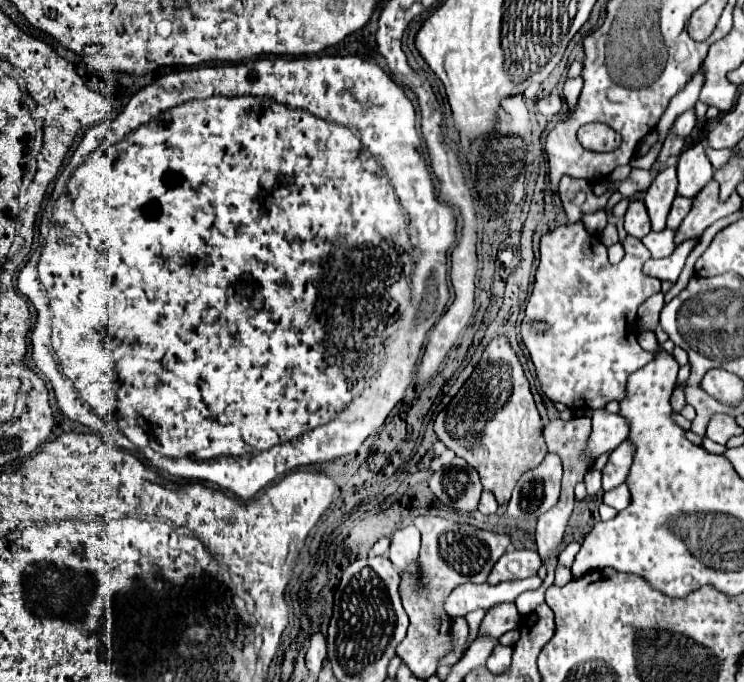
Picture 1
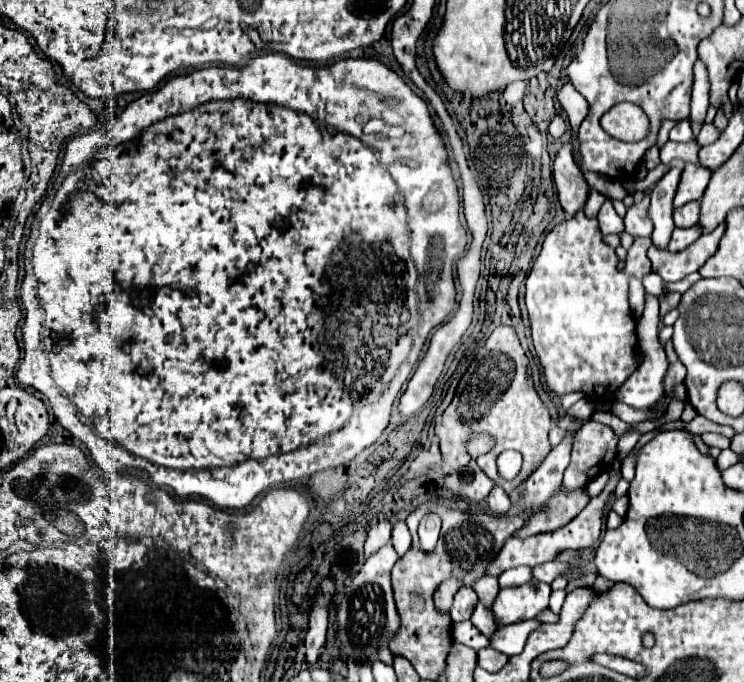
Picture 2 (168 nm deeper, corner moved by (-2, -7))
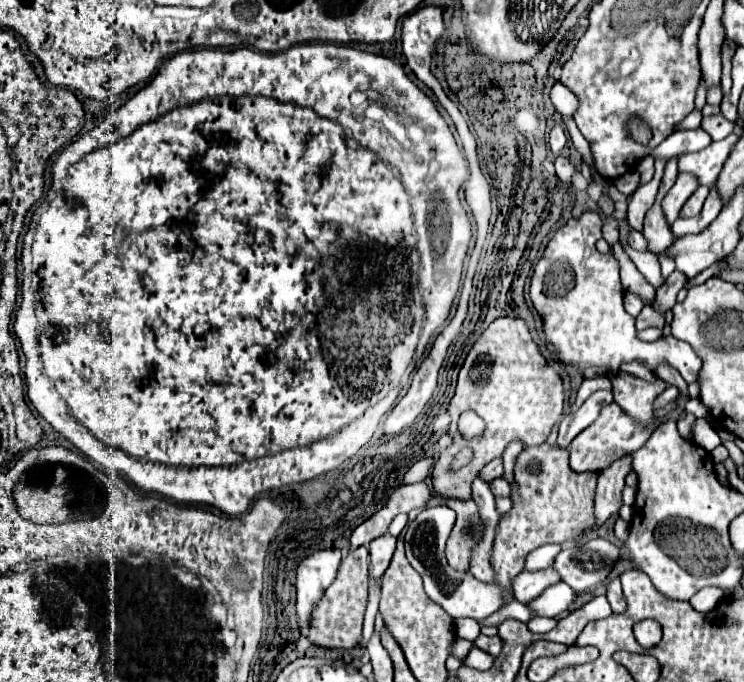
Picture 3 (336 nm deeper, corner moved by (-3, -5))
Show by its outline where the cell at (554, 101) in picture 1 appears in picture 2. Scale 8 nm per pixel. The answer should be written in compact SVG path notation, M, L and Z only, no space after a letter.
M555 116L555 118L551 120L551 124L549 124L549 134L551 134L555 140L559 140L559 138L565 134L566 130L566 123L563 122L561 116Z

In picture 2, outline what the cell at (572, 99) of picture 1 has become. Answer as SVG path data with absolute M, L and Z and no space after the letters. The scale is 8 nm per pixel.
M571 142L563 144L563 148L555 156L553 180L559 190L559 202L565 212L569 212L573 216L581 206L585 206L589 186L583 178L583 172L573 162Z

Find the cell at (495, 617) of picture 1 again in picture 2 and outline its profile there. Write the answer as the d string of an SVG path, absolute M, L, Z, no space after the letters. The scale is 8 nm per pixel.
M535 578L521 586L503 588L493 604L493 612L499 626L535 618L541 610L547 608L549 594L551 594L551 586Z

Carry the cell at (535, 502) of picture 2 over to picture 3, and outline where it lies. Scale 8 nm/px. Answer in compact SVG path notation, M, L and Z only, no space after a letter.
M604 390L594 392L576 412L572 412L566 420L560 422L560 434L556 444L560 448L568 448L570 442L600 416L600 410L612 402L614 402L612 392L604 392Z

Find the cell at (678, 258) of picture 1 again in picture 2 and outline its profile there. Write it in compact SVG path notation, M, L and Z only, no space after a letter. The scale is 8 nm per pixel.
M725 222L719 224L713 232L703 234L699 240L695 240L695 244L691 244L683 252L667 252L661 248L649 246L647 256L651 264L659 264L659 276L665 282L679 282L687 274L697 272L709 260L709 256L717 252L723 232L725 232Z

